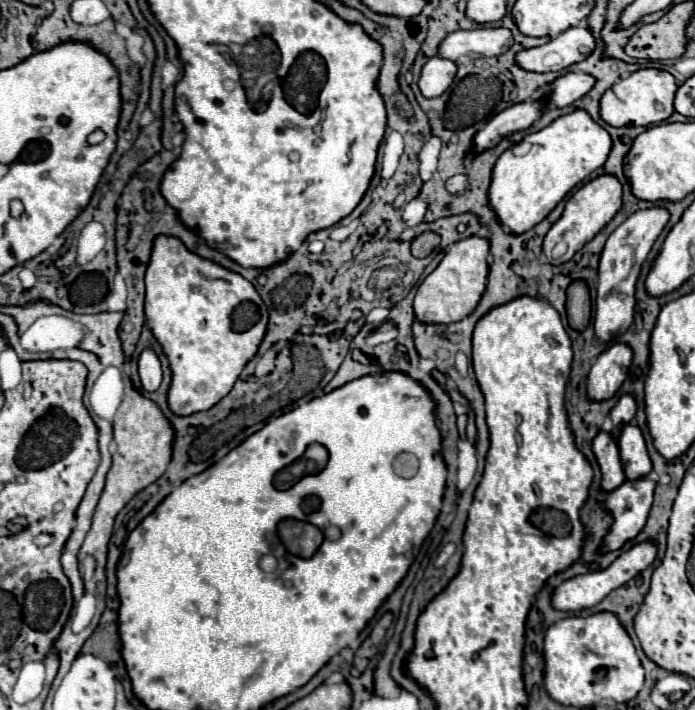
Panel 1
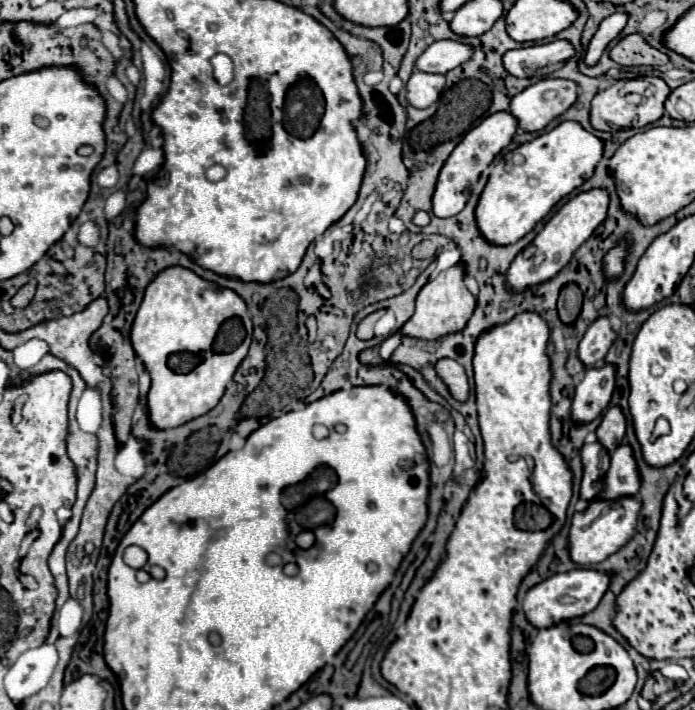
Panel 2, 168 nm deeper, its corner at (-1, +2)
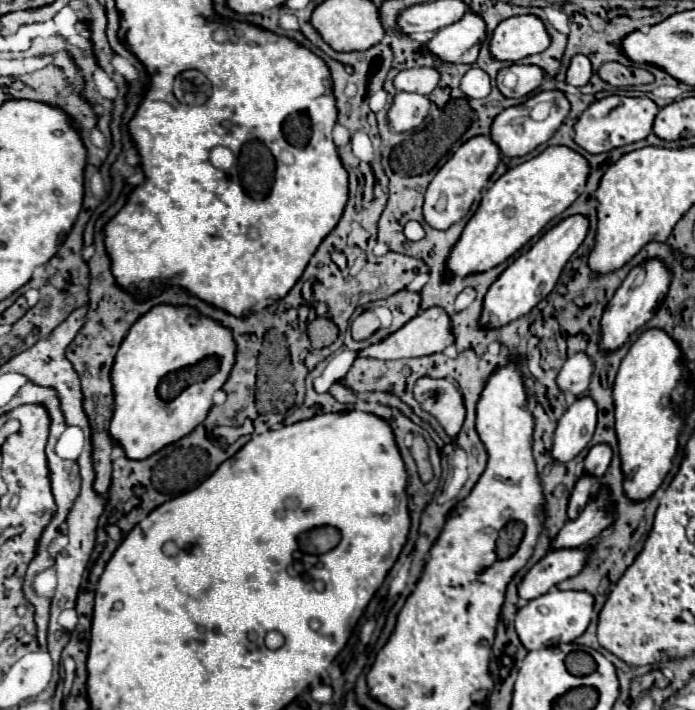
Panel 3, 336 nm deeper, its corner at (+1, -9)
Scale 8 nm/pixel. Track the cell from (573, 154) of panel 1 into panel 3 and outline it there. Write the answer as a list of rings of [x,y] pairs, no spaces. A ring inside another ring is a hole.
[[[564,145],[546,147],[530,161],[508,169],[484,193],[480,207],[454,245],[448,259],[450,275],[464,277],[470,273],[488,271],[506,261],[578,199],[578,195],[584,191],[588,175],[590,163],[586,157]]]

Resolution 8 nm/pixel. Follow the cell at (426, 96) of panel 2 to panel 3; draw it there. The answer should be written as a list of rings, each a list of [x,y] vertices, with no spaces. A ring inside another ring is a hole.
[[[396,93],[388,111],[392,131],[410,131],[418,127],[430,113],[430,99],[418,93]]]

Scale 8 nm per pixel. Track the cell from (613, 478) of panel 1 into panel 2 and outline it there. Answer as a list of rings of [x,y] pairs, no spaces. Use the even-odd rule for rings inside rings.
[[[584,444],[580,450],[584,474],[580,484],[580,498],[582,500],[594,500],[596,492],[600,492],[600,480],[604,480],[604,472],[610,466],[610,454],[600,448],[600,444]]]

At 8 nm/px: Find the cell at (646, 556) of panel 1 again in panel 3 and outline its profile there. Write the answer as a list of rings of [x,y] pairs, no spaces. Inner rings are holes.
[[[556,589],[554,593],[540,595],[538,599],[528,601],[518,615],[516,615],[516,631],[522,641],[522,645],[532,651],[532,649],[542,649],[542,647],[556,647],[556,643],[572,643],[576,637],[580,637],[594,611],[594,597],[588,591],[560,591]]]

